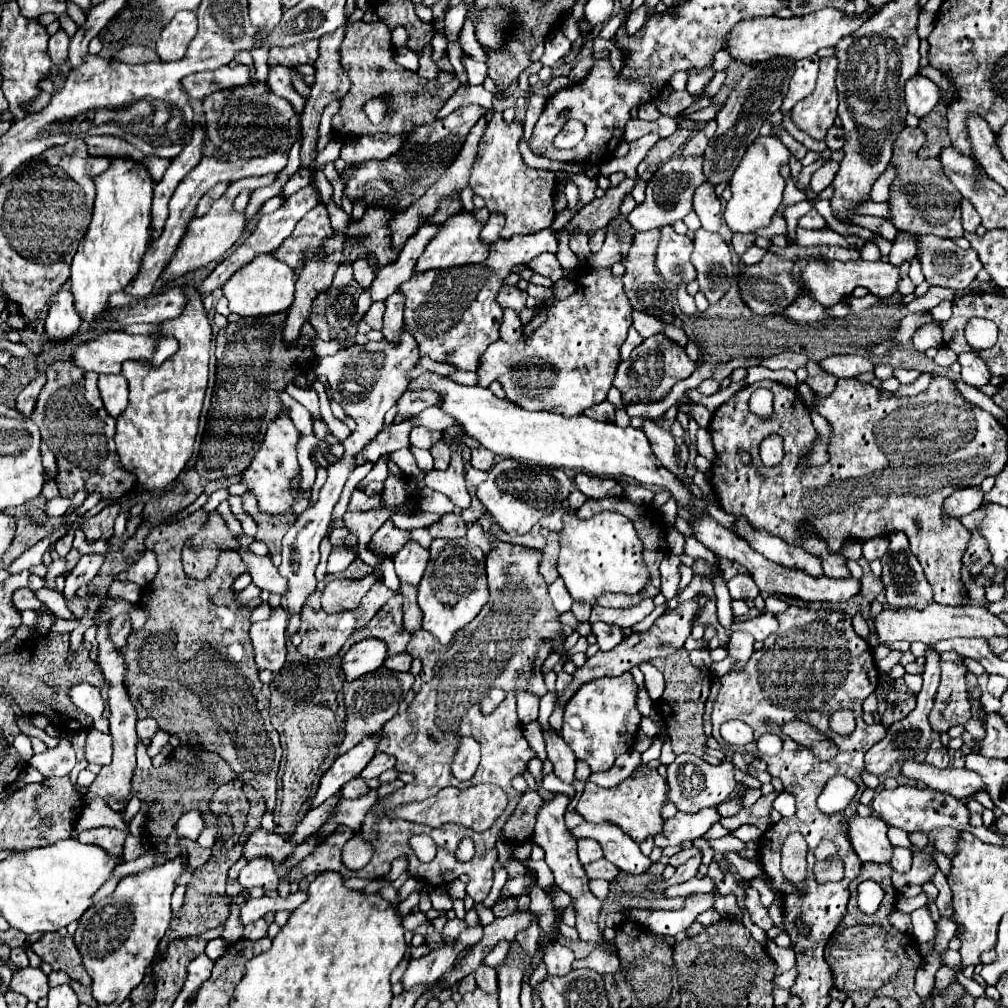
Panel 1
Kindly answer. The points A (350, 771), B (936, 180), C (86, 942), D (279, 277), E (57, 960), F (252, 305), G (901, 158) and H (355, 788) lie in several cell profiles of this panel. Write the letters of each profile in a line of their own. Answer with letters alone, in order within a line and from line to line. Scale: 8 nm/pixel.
A
B G
C
D F
E
H

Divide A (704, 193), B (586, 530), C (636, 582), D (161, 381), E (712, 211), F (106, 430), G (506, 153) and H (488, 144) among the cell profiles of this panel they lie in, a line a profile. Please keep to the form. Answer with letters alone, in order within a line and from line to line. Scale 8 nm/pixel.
A E
B C
D
F
G H

